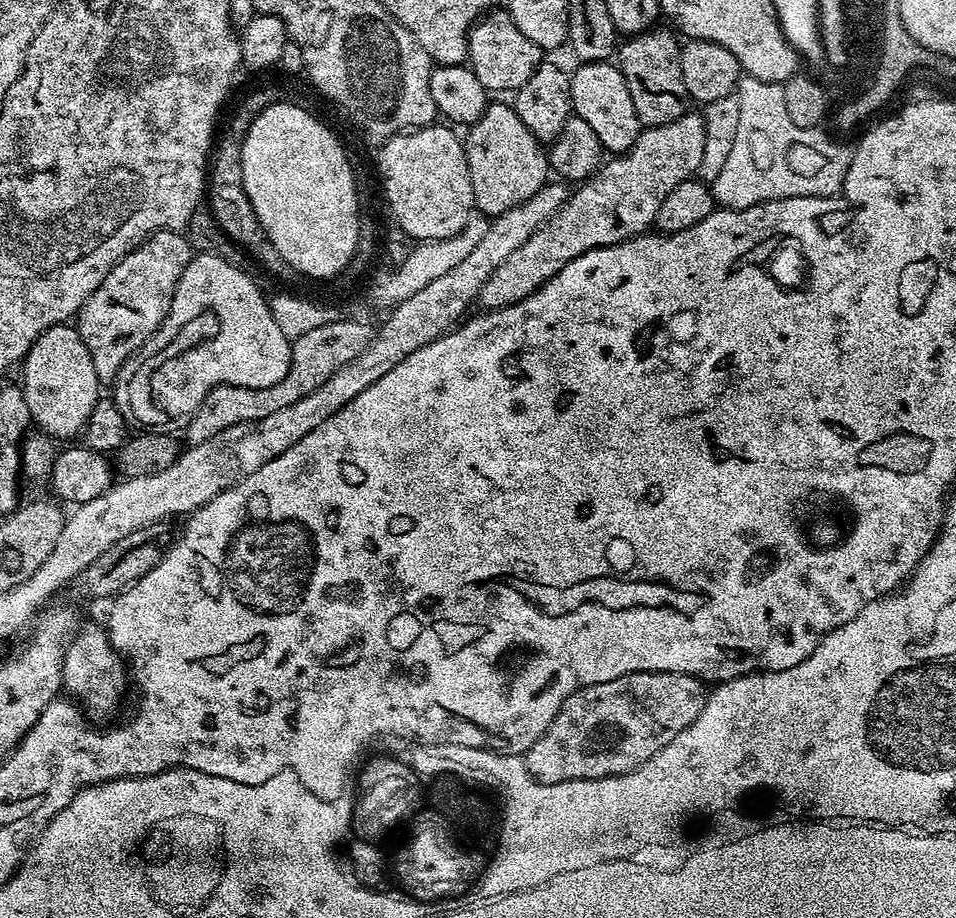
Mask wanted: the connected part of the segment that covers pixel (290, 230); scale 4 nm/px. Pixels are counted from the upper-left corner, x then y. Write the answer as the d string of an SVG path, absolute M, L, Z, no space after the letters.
M281 102L267 105L261 113L258 113L244 135L242 142L242 182L254 210L258 214L258 222L262 222L264 232L268 236L269 242L274 246L274 250L281 260L288 263L289 269L293 273L301 272L304 276L313 276L316 280L328 280L331 276L339 277L344 268L347 267L351 259L354 258L359 238L359 202L356 192L356 176L352 171L353 161L344 153L344 148L340 145L340 140L315 116L312 112L307 112L304 108L299 108L296 104Z

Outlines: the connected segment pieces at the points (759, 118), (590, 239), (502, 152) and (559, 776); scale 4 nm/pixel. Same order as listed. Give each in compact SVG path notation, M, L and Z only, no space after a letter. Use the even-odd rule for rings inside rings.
M747 74L741 75L736 83L734 95L739 102L738 134L727 157L726 166L718 178L710 184L712 197L722 208L749 208L764 200L781 200L795 196L834 196L843 189L844 179L852 161L853 149L828 140L823 127L803 128L794 126L790 114L786 114L786 94L783 84L762 82Z
M689 110L682 118L666 122L662 126L645 127L632 148L605 159L596 173L583 181L577 187L580 189L577 192L575 189L567 202L542 227L534 230L534 234L530 234L530 238L526 238L526 242L522 242L522 246L514 250L514 254L508 255L506 262L502 262L502 266L498 266L498 270L494 270L490 278L486 278L486 286L482 286L480 291L479 307L484 310L505 308L534 294L547 280L554 278L554 274L558 274L562 266L574 262L574 258L595 248L620 244L624 240L647 233L655 225L658 206L666 202L666 194L670 194L670 190L674 190L674 186L678 186L683 180L691 180L697 175L705 148L706 126L699 111Z
M489 103L467 132L468 137L465 135L462 143L477 213L489 218L501 216L506 210L526 202L526 198L534 198L534 194L538 194L538 190L549 183L548 153L541 141L536 140L530 130L526 130L511 103Z
M631 672L610 682L579 688L562 702L554 722L523 753L522 759L530 774L543 784L574 782L575 780L601 780L607 776L621 776L633 772L646 758L658 754L666 742L682 734L702 714L706 699L705 681L681 672Z

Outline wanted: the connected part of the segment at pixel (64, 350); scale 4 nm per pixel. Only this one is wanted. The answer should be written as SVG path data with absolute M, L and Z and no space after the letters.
M65 322L47 328L30 346L22 361L23 368L22 387L32 424L60 442L67 436L79 437L90 418L90 410L102 399L102 381L94 370L86 342L82 342L79 327Z

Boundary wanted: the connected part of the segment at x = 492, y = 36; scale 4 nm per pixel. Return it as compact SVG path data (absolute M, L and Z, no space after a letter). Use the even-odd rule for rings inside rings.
M493 10L480 17L468 32L468 59L473 74L489 93L515 93L542 62L542 49L530 42L506 10Z

